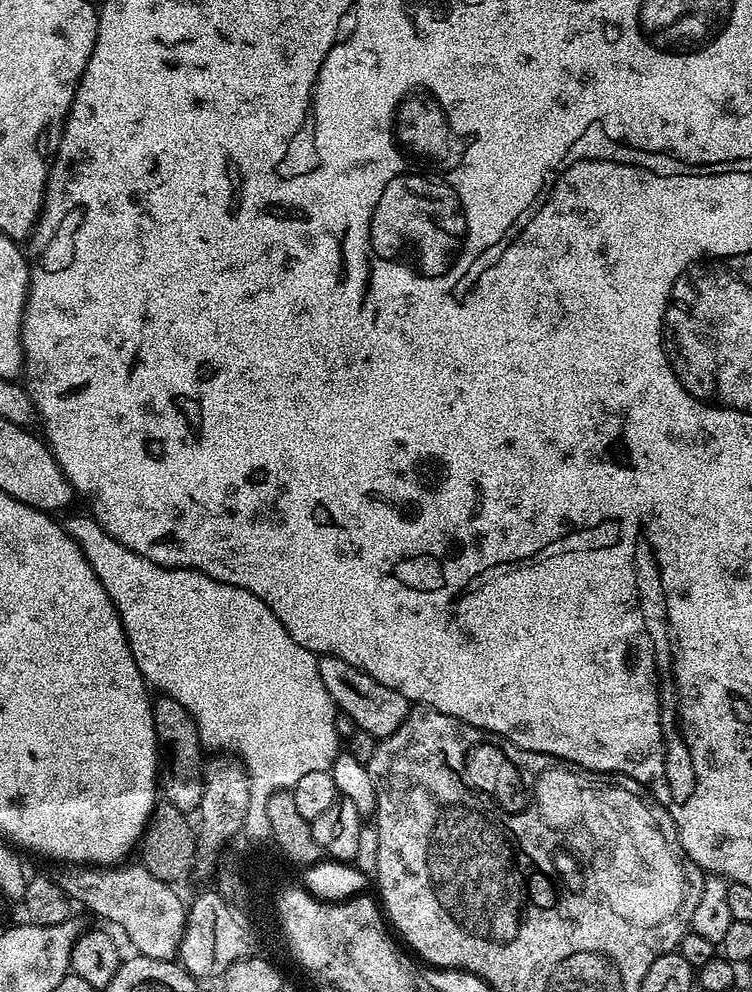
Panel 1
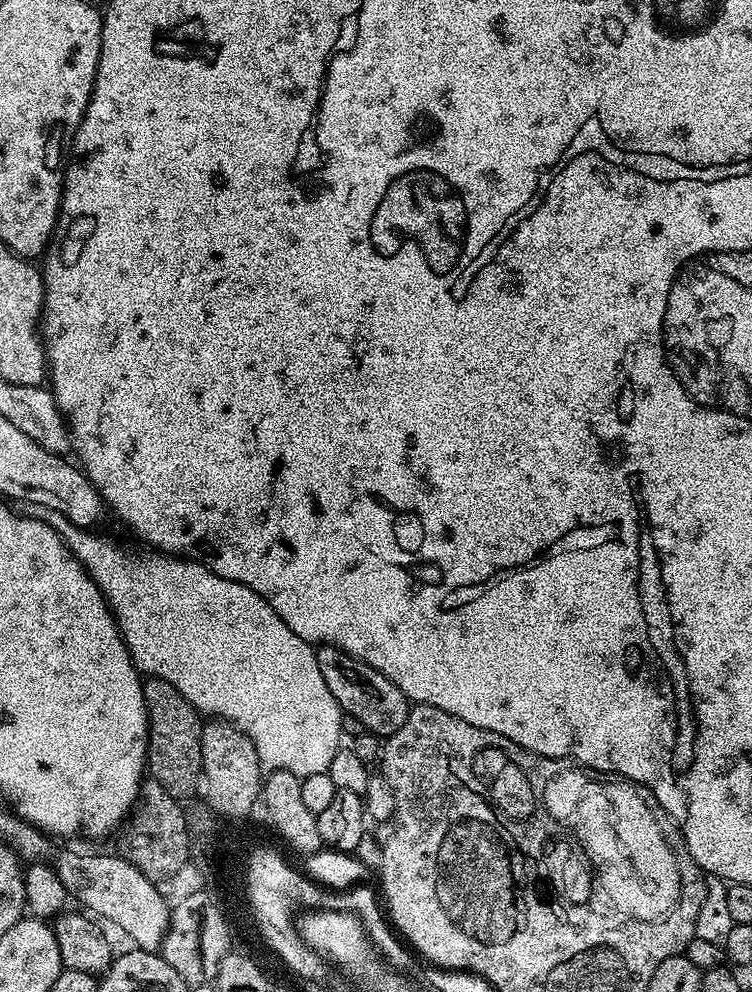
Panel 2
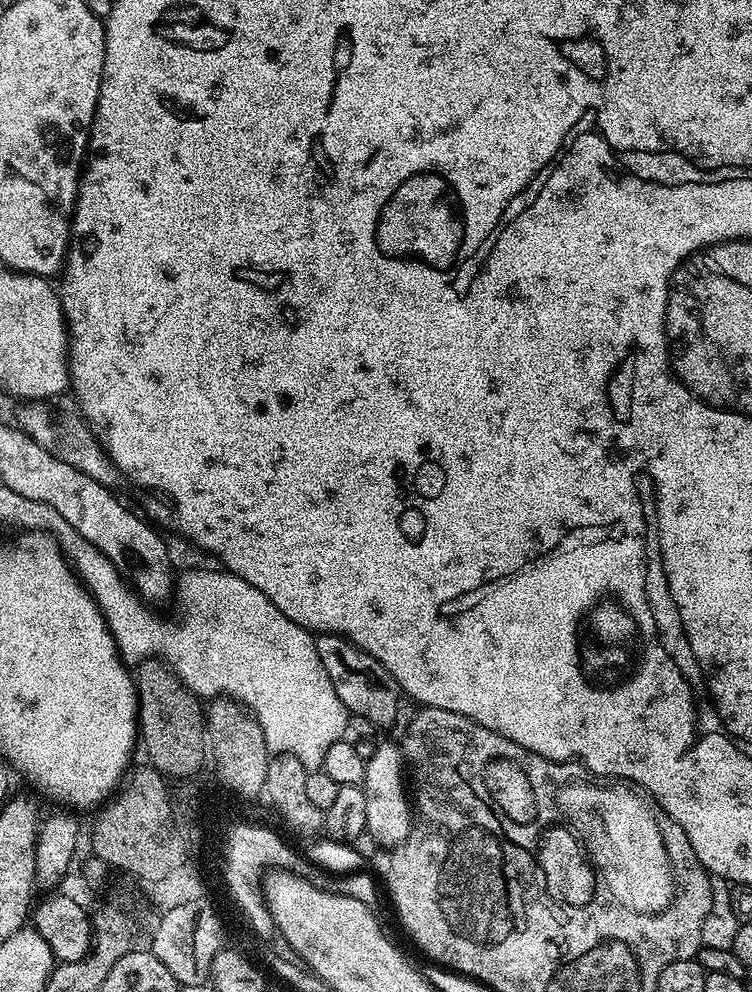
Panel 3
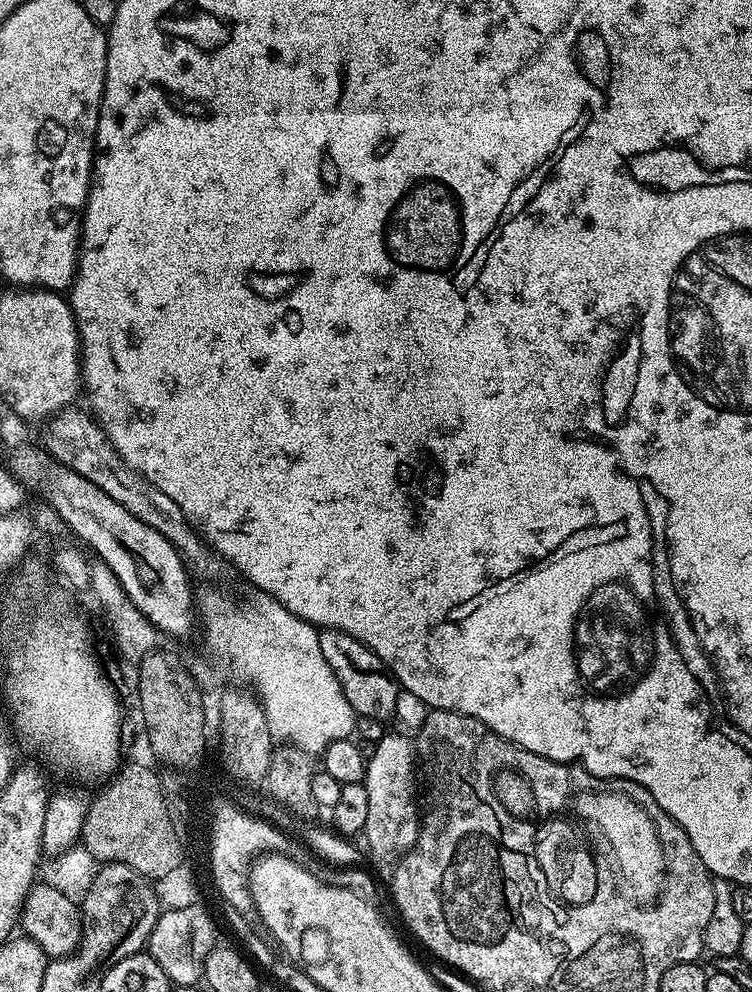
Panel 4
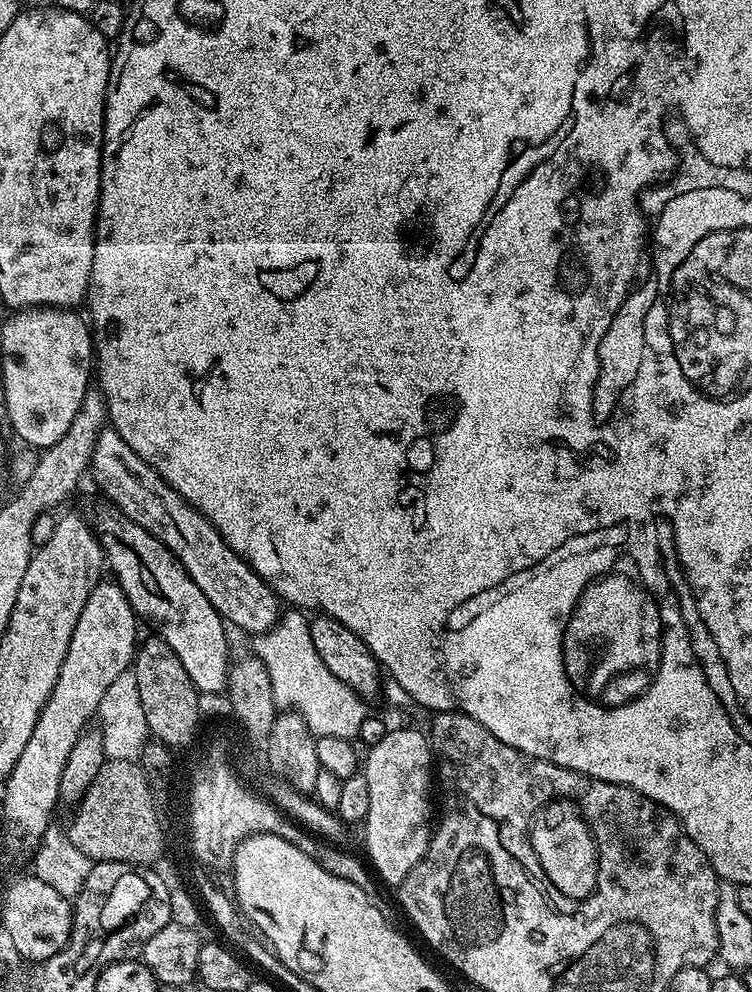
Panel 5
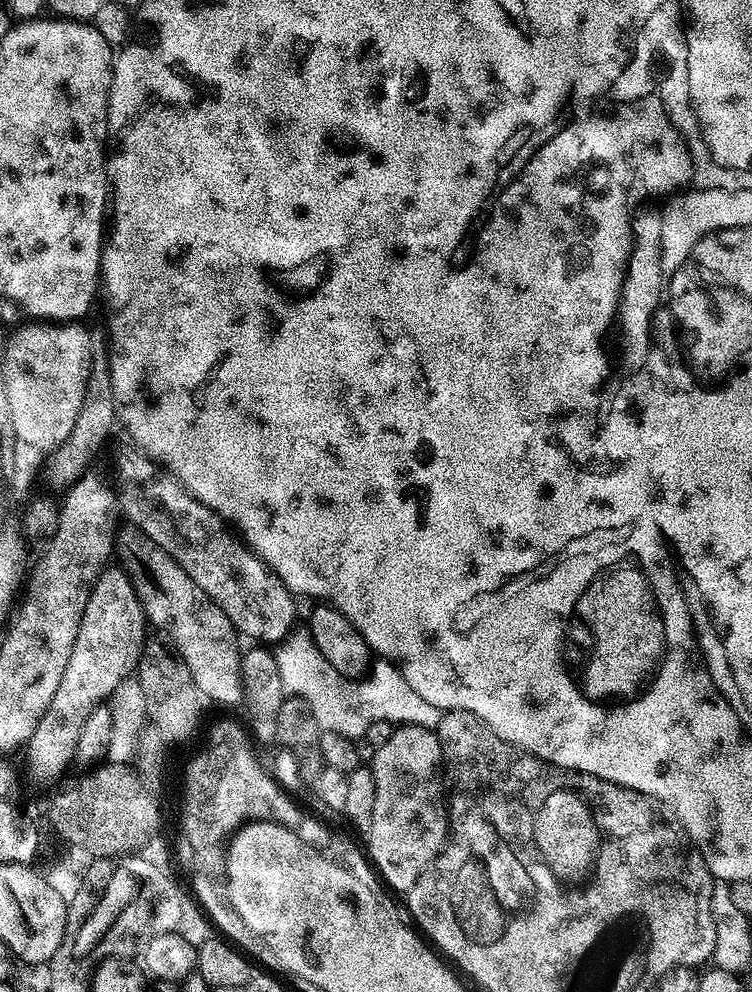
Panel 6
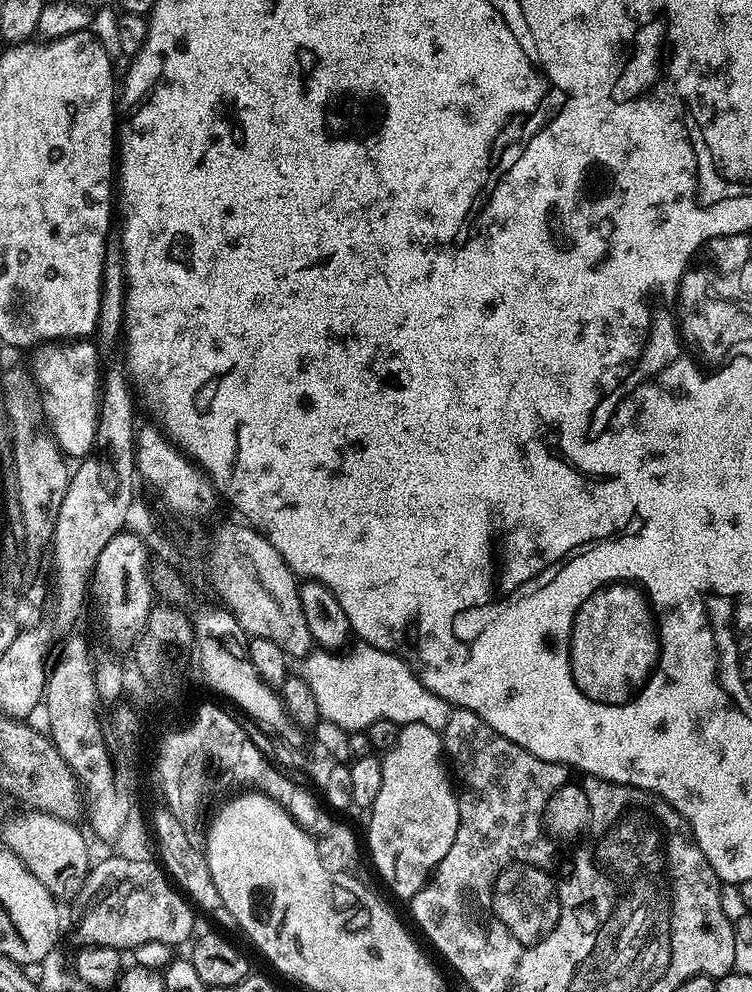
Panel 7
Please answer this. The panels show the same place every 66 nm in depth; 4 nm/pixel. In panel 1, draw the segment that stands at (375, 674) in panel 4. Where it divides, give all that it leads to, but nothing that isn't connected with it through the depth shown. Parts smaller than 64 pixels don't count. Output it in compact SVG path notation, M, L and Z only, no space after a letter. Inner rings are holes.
M333 656L319 657L318 674L322 674L322 683L326 685L326 690L330 694L330 698L336 703L337 709L343 715L354 718L357 729L372 734L377 738L383 738L394 734L394 730L398 730L398 726L402 726L402 722L408 717L410 701L407 698L394 690L390 690L390 686L382 686L382 682L378 682L378 678L370 678L370 674L366 674L358 666L350 666L350 662L342 662L342 658L334 658Z

